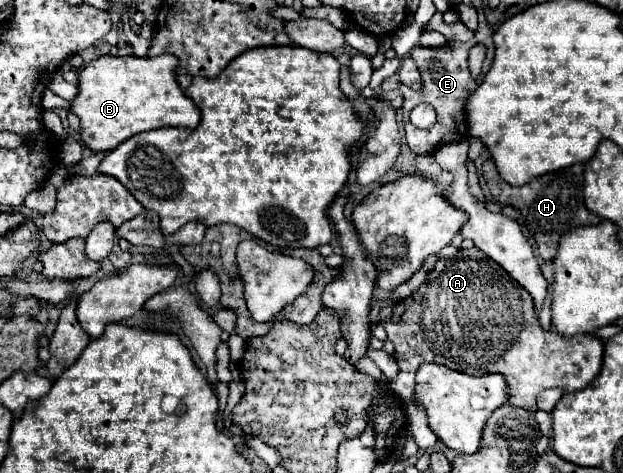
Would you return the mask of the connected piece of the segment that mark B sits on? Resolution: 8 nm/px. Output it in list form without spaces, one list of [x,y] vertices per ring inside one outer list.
[[[98,57],[78,73],[78,95],[70,111],[80,117],[80,139],[94,153],[112,151],[140,131],[160,127],[196,127],[200,111],[176,83],[176,57]]]

